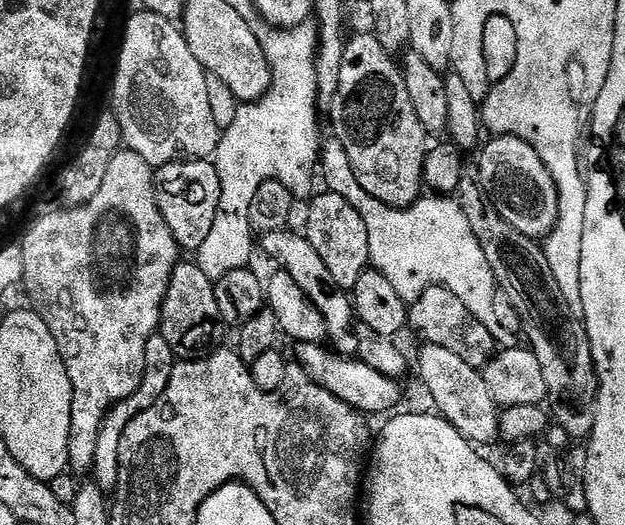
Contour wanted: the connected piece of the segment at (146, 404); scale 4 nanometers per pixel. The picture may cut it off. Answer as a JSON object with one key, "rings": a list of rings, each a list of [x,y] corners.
{"rings":[[[154,335],[147,343],[147,359],[139,387],[128,399],[111,407],[109,414],[99,427],[99,439],[95,443],[95,463],[91,470],[92,480],[99,488],[106,491],[116,490],[119,479],[119,439],[123,439],[123,431],[127,431],[127,423],[131,423],[131,419],[135,419],[140,413],[150,409],[159,399],[159,395],[163,395],[163,391],[167,391],[167,383],[171,379],[174,364],[175,358],[167,339]]]}

